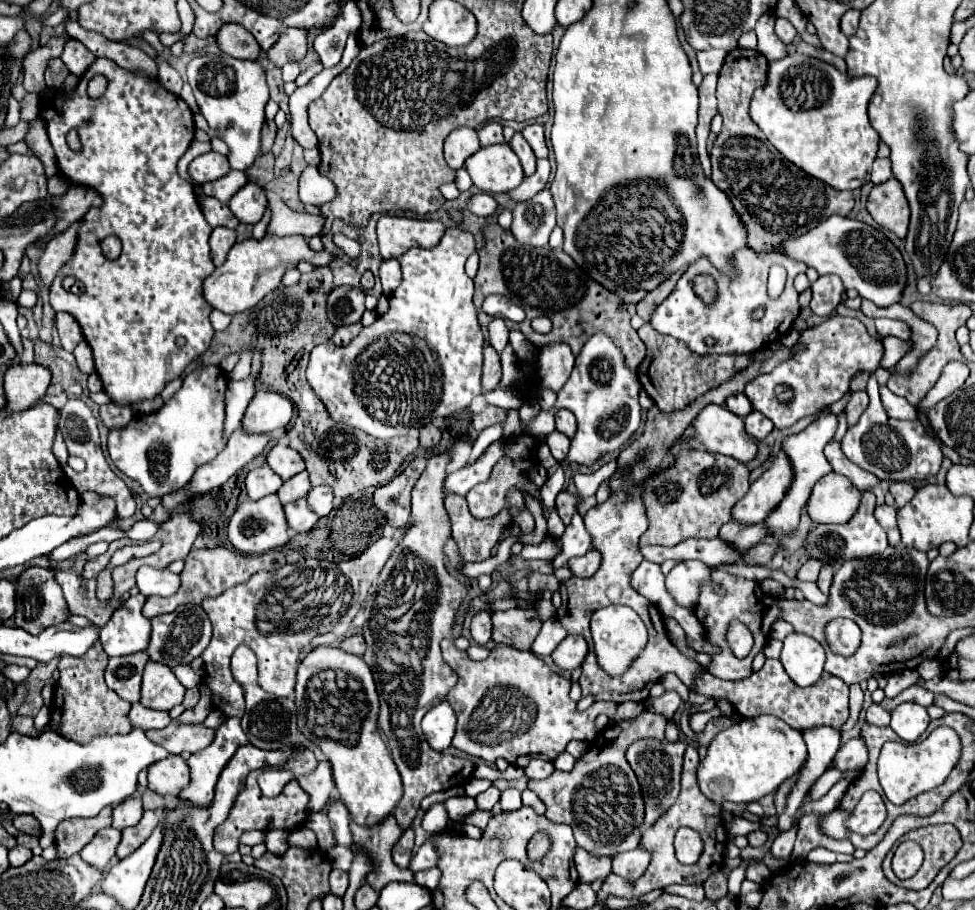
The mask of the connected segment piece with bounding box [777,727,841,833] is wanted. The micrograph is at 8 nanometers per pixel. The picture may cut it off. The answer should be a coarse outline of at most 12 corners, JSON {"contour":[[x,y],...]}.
{"contour":[[833,727],[803,731],[809,757],[799,783],[791,789],[787,809],[777,821],[779,833],[791,819],[809,787],[833,761],[841,733]]}

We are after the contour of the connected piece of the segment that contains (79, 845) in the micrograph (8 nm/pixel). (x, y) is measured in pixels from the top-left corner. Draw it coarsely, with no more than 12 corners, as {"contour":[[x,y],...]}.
{"contour":[[113,807],[93,819],[67,819],[55,829],[57,859],[79,853],[111,825]]}

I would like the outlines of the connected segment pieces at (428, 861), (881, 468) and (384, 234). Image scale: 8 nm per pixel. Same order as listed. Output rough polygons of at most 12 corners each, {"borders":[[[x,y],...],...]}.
{"borders":[[[427,841],[411,859],[413,873],[437,865],[437,849]],[[875,373],[841,439],[881,481],[937,475],[943,453],[919,419],[891,419]],[[383,215],[377,241],[383,257],[433,247],[445,225]]]}

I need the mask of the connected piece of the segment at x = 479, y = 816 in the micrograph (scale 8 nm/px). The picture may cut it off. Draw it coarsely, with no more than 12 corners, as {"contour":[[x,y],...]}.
{"contour":[[475,811],[465,823],[485,829],[493,811]]}

